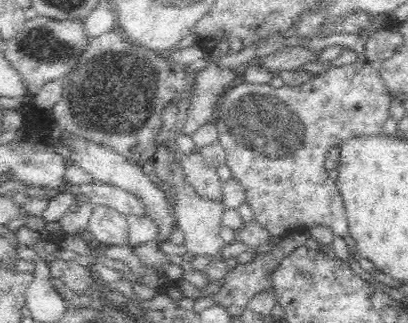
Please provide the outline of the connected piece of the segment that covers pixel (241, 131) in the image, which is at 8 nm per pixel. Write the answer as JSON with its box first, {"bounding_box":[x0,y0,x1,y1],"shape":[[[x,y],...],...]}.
{"bounding_box":[214,63,392,237],"shape":[[[348,63],[348,65],[340,65],[340,67],[334,67],[332,71],[320,75],[320,77],[310,77],[304,85],[300,87],[280,87],[280,89],[274,89],[270,85],[258,85],[258,83],[246,83],[246,81],[238,81],[234,85],[230,85],[218,99],[218,105],[216,105],[216,113],[214,113],[214,125],[216,125],[216,131],[218,131],[218,141],[222,143],[222,149],[226,153],[226,167],[228,171],[232,173],[232,181],[238,181],[240,187],[244,189],[244,201],[246,205],[252,209],[254,217],[256,217],[256,223],[266,231],[270,233],[270,237],[286,237],[290,233],[296,233],[296,231],[310,231],[314,227],[326,227],[330,229],[332,233],[336,233],[336,237],[346,237],[350,233],[350,223],[348,223],[348,215],[346,215],[346,205],[344,205],[344,199],[340,195],[340,191],[336,189],[336,181],[334,179],[328,179],[328,171],[324,169],[324,161],[328,157],[328,149],[336,147],[340,143],[340,139],[352,135],[352,133],[380,133],[384,131],[384,121],[390,117],[388,115],[388,109],[390,109],[390,103],[392,103],[392,91],[384,79],[384,75],[380,73],[378,67],[374,65],[366,65],[366,63]]]}

